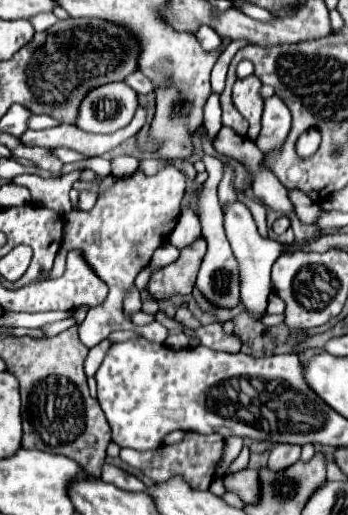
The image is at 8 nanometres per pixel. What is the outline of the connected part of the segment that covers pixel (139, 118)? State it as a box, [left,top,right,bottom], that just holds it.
[18,105,146,157]

